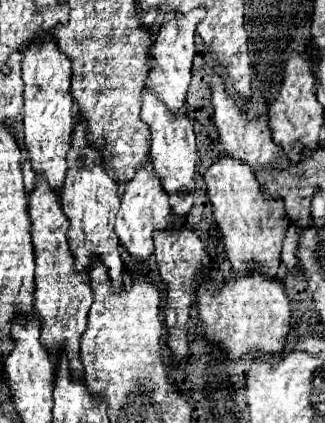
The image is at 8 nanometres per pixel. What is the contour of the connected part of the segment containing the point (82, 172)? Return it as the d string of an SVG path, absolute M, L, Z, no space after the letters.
M82 119L78 121L78 125L74 129L74 139L72 139L72 147L68 151L66 161L68 161L68 173L66 173L64 189L60 193L60 203L62 203L64 215L70 221L68 245L76 259L76 265L74 265L76 273L90 271L90 267L98 259L108 269L108 277L112 281L112 291L120 291L124 265L122 265L122 257L120 257L120 241L112 227L116 211L120 207L118 183L104 171L100 151L96 147L88 145L86 123Z

